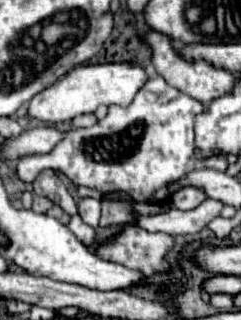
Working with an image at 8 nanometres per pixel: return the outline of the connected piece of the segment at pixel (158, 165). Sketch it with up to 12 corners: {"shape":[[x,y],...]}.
{"shape":[[161,76],[127,108],[73,128],[39,172],[123,190],[147,204],[171,180],[225,158],[193,158],[205,104]]}

